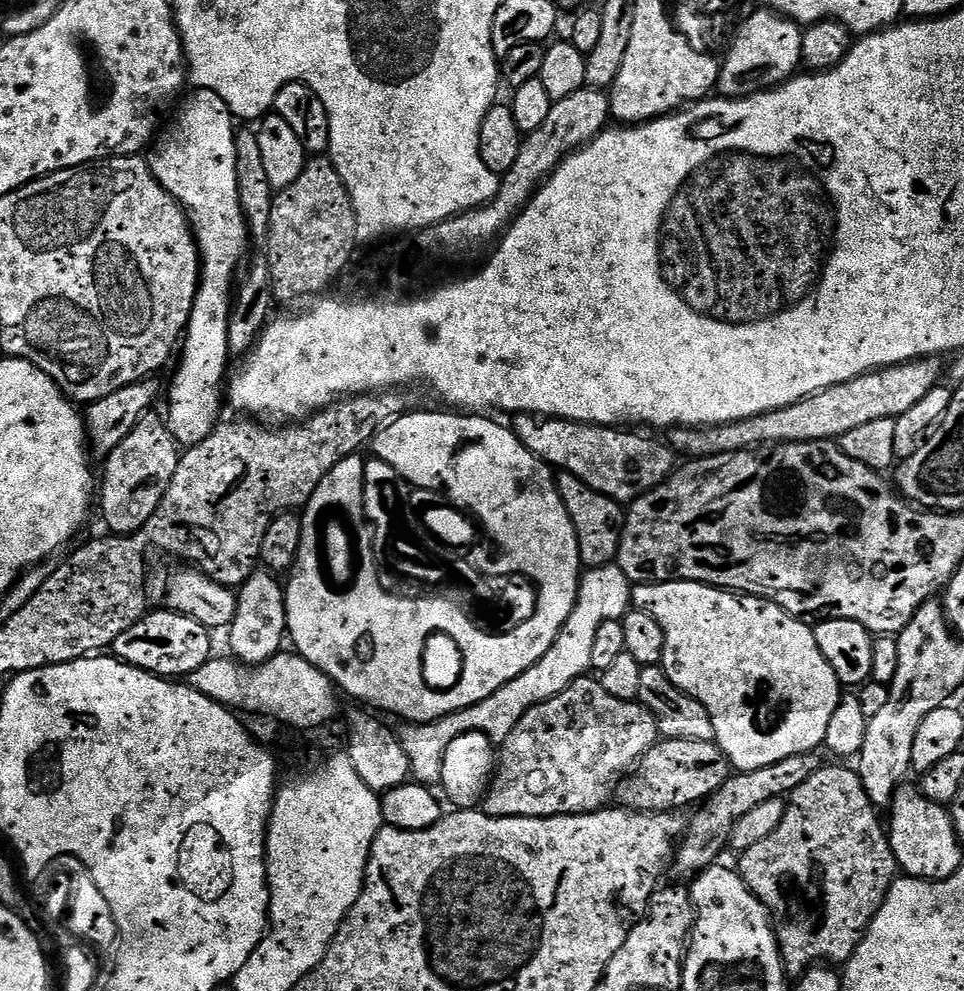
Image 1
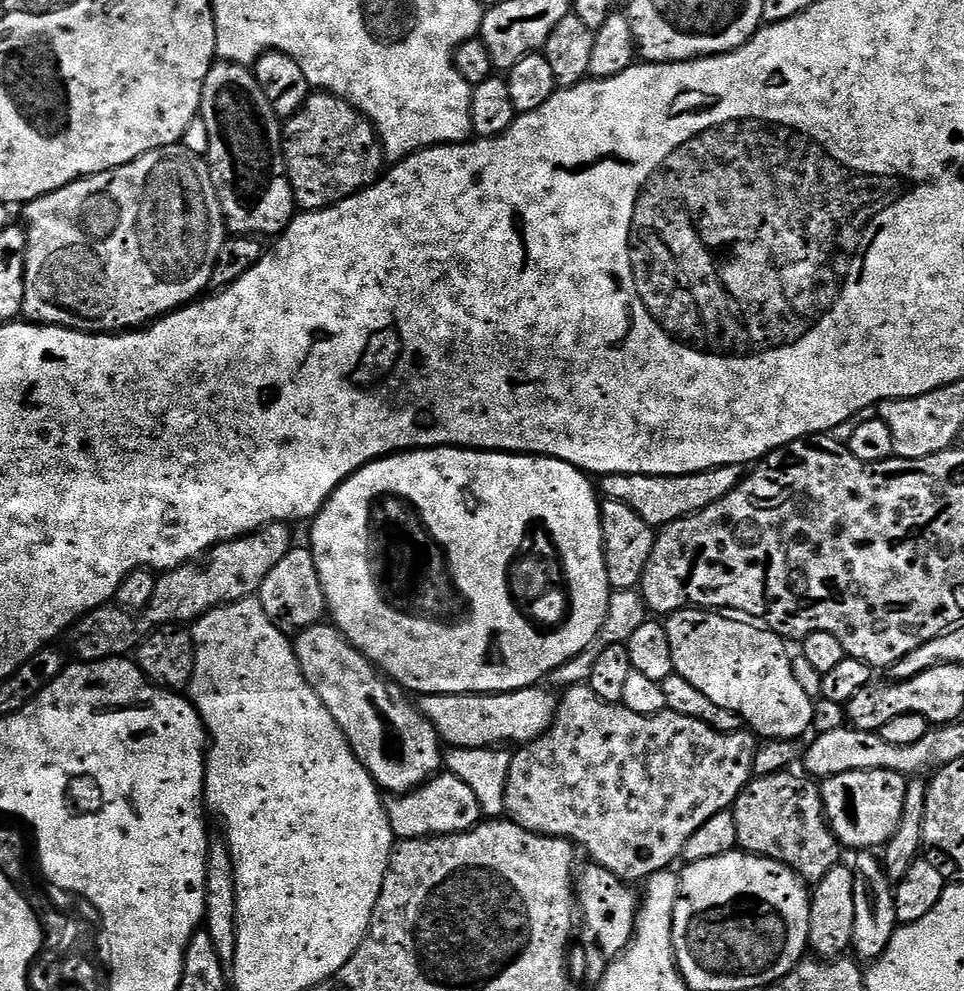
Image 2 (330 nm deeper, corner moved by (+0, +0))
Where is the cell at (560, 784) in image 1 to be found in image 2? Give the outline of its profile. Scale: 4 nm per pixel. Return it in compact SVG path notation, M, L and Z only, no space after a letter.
M587 683L565 687L563 692L556 706L556 716L552 719L548 731L542 733L536 740L531 740L529 744L515 749L510 762L510 774L506 778L504 811L507 819L511 820L513 824L522 826L531 832L537 832L539 836L559 836L562 840L572 841L573 845L581 849L584 847L592 855L589 856L591 863L601 864L606 870L610 870L610 874L614 874L620 880L644 882L649 876L669 871L673 867L672 863L683 857L686 842L690 842L690 834L694 834L694 830L698 830L703 823L710 822L714 814L729 811L746 785L754 779L752 767L756 761L758 740L751 731L719 732L700 720L671 710L665 710L653 716L634 714L634 710L625 708L623 703L611 704L598 698Z

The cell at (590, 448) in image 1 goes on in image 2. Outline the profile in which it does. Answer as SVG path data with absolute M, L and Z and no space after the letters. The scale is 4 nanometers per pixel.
M727 464L689 476L647 476L646 474L614 474L603 477L598 488L609 500L617 500L634 510L653 529L659 530L665 524L672 524L687 516L697 516L706 506L726 498L742 479L742 468L738 464Z

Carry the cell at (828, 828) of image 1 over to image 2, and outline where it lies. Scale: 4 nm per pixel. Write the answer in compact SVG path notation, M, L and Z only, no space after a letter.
M785 770L783 772L775 772L769 776L756 776L746 785L735 804L732 805L730 811L734 818L734 826L738 826L738 838L736 842L743 851L757 856L764 856L767 860L776 860L779 864L787 864L801 880L805 882L815 882L826 878L826 874L830 874L830 870L841 863L840 852L842 853L842 845L836 841L836 836L832 833L832 827L829 826L828 819L824 817L824 803L820 797L820 784L807 775L799 774L800 776L795 776L794 773L795 771Z

